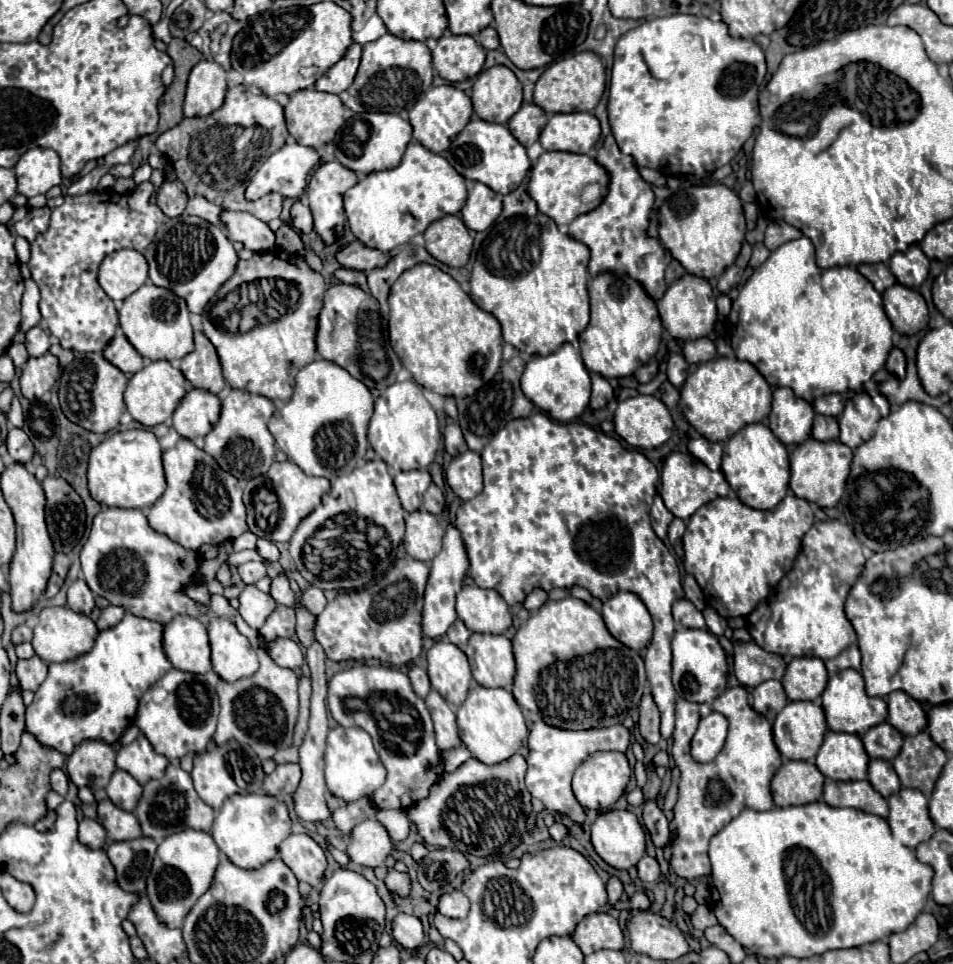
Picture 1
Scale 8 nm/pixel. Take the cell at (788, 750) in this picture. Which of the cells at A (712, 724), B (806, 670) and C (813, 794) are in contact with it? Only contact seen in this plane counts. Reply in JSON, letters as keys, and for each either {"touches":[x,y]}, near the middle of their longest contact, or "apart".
{"A":"apart","B":{"touches":[803,700]},"C":{"touches":[798,759]}}

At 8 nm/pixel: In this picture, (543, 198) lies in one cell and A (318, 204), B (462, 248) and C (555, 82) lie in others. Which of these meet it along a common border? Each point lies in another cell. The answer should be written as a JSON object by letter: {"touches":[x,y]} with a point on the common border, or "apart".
{"A":"apart","B":"apart","C":"apart"}

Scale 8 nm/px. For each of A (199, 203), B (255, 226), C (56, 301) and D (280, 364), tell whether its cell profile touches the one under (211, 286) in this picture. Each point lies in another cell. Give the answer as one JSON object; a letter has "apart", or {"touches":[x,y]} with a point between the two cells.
{"A":{"touches":[202,219]},"B":{"touches":[226,234]},"C":{"touches":[158,228]},"D":{"touches":[220,287]}}

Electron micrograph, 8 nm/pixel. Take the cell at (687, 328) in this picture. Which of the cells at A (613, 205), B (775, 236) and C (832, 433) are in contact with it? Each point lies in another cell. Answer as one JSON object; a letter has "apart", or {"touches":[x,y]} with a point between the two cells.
{"A":{"touches":[663,293]},"B":"apart","C":"apart"}

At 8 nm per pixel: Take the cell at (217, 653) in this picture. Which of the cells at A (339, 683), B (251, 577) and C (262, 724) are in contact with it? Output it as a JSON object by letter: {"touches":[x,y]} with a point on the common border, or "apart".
{"A":"apart","B":"apart","C":{"touches":[240,678]}}

